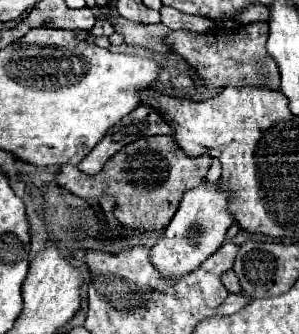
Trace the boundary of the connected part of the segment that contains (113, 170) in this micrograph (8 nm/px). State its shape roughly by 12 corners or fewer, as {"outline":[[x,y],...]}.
{"outline":[[172,135],[126,145],[96,177],[60,165],[82,199],[114,195],[124,227],[158,231],[212,157],[186,157]]}

